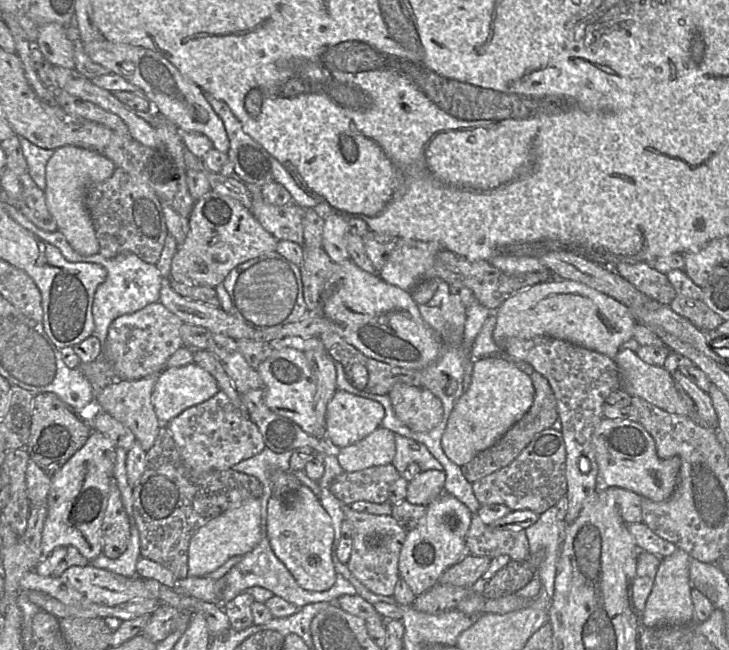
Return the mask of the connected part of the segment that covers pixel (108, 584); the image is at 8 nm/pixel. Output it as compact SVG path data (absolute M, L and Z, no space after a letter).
M91 563L84 566L71 566L58 577L45 577L37 574L34 570L30 570L20 580L21 590L38 590L67 605L74 605L80 601L90 601L96 604L114 606L133 599L158 600L158 591L161 585L153 579L122 576L96 568Z

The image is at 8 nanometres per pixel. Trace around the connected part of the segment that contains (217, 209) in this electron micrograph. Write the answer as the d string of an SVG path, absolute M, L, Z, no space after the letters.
M209 190L195 202L188 217L189 233L172 259L170 279L187 276L196 283L216 288L239 264L275 251L278 240L266 231L253 213L238 200Z

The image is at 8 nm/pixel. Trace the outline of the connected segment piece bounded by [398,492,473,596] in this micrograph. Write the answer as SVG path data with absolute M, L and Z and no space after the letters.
M444 492L428 504L424 517L407 533L399 555L398 569L400 578L416 596L433 587L447 568L466 555L465 539L472 517L472 511L464 503Z

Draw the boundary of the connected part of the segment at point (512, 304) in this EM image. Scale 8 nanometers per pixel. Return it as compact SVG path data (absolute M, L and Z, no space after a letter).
M553 278L513 294L495 311L495 315L497 320L493 339L501 351L509 339L552 337L599 352L612 359L620 350L620 346L633 338L636 325L631 311L616 299L583 283L561 278Z

